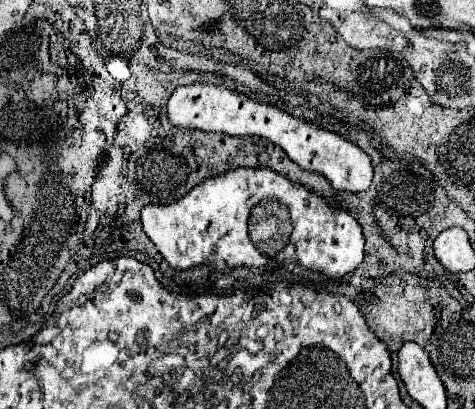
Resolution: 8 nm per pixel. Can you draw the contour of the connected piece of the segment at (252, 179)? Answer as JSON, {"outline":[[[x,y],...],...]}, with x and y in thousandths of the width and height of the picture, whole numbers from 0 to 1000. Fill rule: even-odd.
{"outline":[[[499,411],[469,430],[436,435],[356,504],[305,504],[297,513],[297,543],[305,572],[364,660],[440,650],[448,665],[482,665],[499,650],[566,641],[566,631],[549,616],[545,626],[528,616],[541,606],[528,597],[520,572],[524,518],[554,489],[583,489],[596,499],[617,548],[608,597],[579,626],[583,641],[617,631],[634,641],[642,660],[672,665],[693,685],[722,680],[764,641],[768,582],[747,533],[726,513],[693,504],[676,479],[651,469],[646,460],[604,445],[600,430],[566,411]]]}

